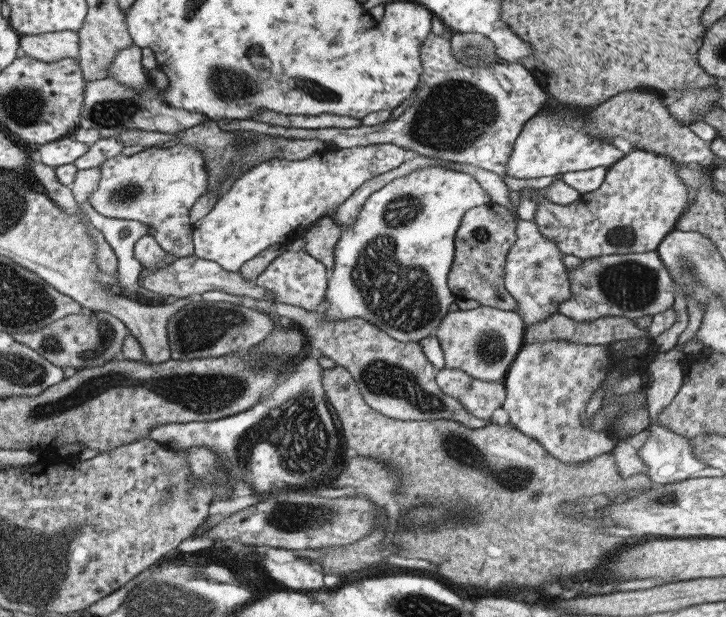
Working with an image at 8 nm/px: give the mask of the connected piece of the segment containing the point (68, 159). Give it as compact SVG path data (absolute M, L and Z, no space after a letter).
M70 135L39 145L34 151L34 158L47 166L57 167L72 163L89 145L73 140Z

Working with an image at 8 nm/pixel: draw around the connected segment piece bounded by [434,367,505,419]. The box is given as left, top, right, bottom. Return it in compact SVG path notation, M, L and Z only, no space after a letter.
M443 367L436 372L434 382L443 394L458 400L469 414L477 418L489 419L505 398L503 382L476 380L459 369Z

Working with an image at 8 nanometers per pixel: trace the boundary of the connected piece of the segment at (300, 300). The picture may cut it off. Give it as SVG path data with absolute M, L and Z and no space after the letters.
M284 246L281 253L275 257L254 280L258 288L264 288L277 303L300 306L307 312L317 312L322 309L326 291L327 271L321 262L309 256L302 250L288 250Z

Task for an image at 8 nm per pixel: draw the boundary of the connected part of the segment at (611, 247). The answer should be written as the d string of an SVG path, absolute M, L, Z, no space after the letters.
M635 149L606 169L599 188L580 194L571 204L553 204L541 197L532 220L539 234L552 240L563 255L587 260L608 254L655 251L689 205L687 187L678 177L674 162Z

